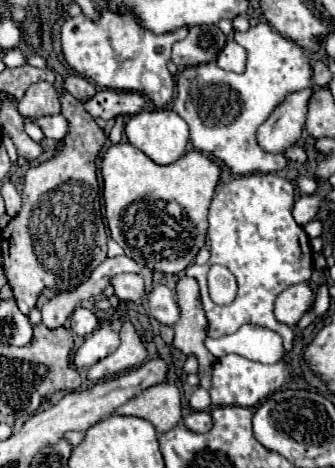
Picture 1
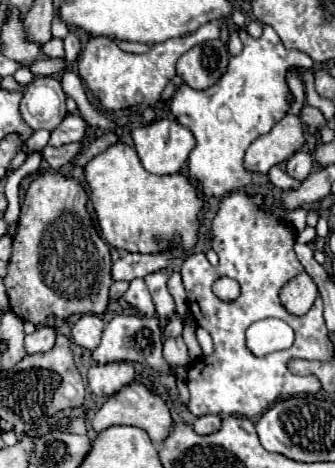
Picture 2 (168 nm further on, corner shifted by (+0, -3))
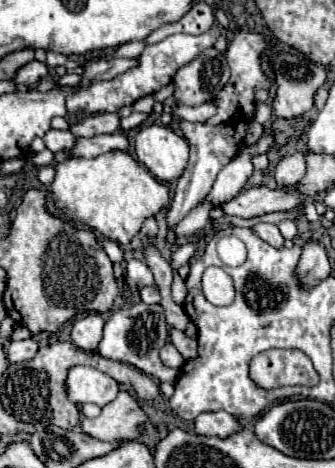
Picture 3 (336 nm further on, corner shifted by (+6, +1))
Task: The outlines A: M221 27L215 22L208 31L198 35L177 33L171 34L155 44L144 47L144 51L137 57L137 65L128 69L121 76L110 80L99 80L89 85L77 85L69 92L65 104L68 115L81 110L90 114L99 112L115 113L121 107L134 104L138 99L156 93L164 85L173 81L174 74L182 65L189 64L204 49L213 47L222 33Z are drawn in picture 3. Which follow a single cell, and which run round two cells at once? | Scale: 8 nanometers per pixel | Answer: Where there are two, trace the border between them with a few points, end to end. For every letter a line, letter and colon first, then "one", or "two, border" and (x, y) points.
A: one

